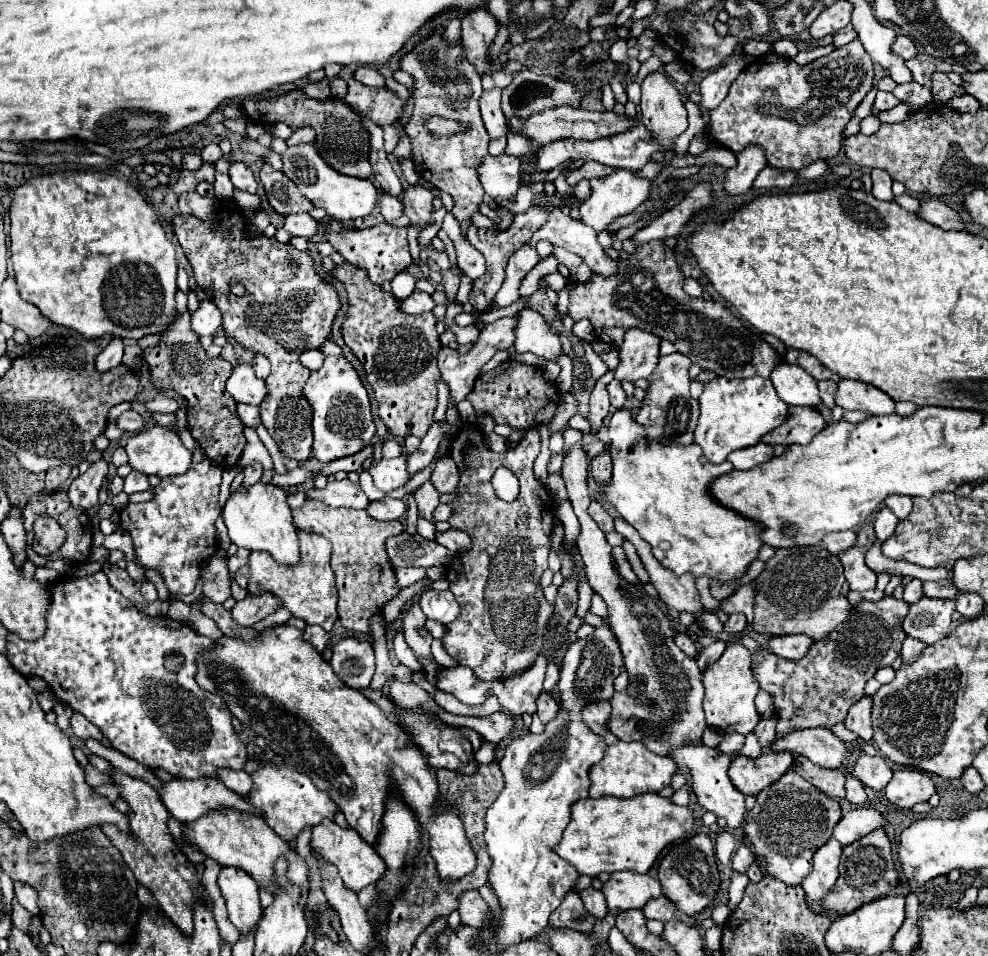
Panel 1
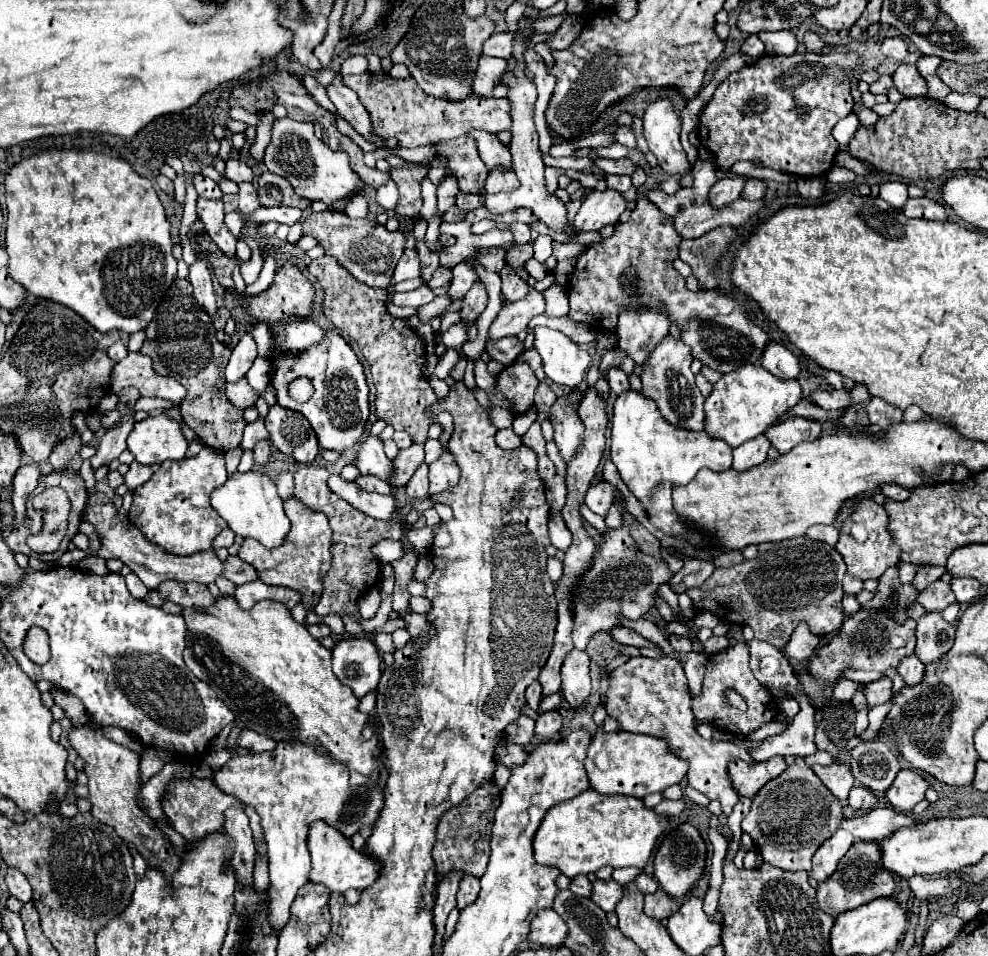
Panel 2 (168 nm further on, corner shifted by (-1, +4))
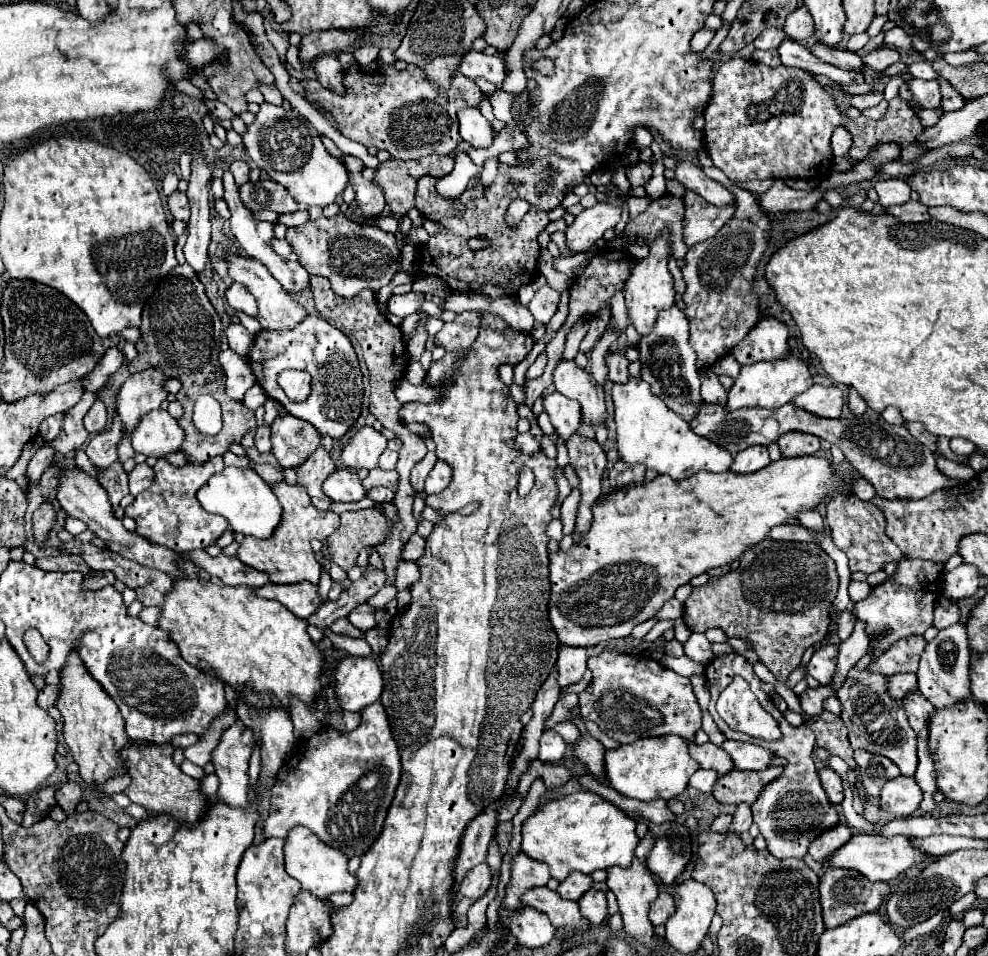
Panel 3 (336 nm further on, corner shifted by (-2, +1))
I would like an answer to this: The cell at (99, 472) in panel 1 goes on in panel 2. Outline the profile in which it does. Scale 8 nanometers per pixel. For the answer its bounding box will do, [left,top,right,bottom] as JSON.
[90,414,136,470]

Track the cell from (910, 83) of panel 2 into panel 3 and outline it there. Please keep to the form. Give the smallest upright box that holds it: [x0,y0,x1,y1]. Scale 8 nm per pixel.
[907,79,941,109]

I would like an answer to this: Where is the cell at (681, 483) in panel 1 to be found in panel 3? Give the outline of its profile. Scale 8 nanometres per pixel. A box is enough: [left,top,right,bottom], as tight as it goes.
[613,377,733,479]

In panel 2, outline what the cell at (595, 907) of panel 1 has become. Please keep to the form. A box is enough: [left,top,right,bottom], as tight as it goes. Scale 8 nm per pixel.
[568,876,592,896]

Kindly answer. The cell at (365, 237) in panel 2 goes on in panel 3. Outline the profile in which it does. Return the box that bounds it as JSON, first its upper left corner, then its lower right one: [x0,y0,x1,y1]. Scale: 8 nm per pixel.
[287,213,401,299]

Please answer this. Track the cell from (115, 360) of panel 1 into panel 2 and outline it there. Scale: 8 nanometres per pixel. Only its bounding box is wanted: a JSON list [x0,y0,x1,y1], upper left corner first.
[108,342,128,362]

